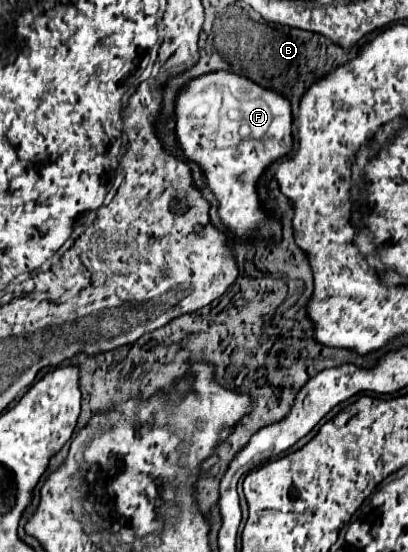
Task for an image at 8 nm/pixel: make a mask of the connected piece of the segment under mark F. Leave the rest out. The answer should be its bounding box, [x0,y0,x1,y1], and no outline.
[175,72,291,238]

